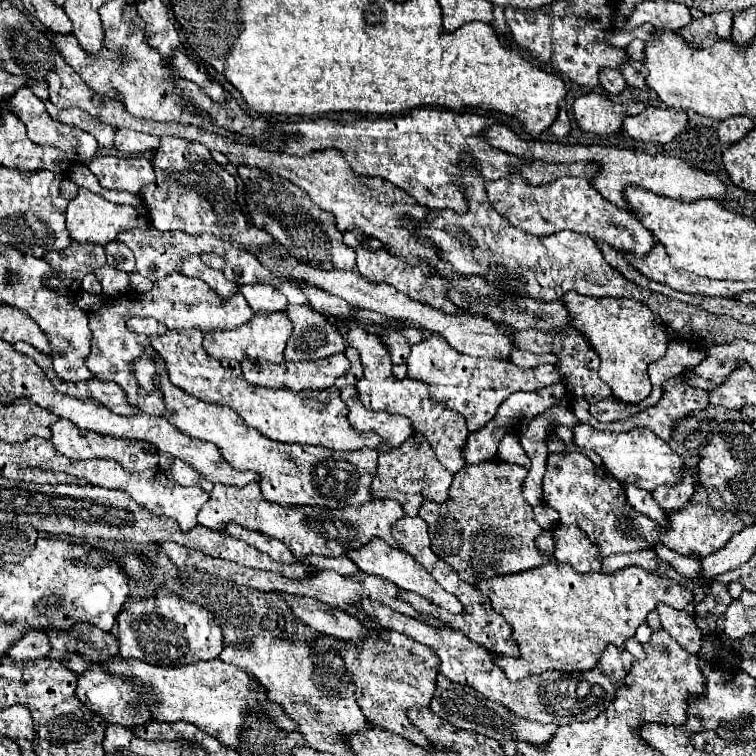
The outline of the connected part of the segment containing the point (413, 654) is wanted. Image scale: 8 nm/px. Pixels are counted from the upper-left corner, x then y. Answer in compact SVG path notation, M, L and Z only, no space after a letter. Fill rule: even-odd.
M383 629L383 635L367 631L367 643L359 643L359 647L355 647L355 643L343 643L343 639L331 639L331 635L317 635L311 641L311 653L319 655L333 651L343 659L345 669L353 677L355 699L371 725L403 735L419 747L429 747L421 731L405 717L405 711L411 707L429 707L439 659L425 645L415 643L413 639L407 643L407 639L407 635L391 629Z

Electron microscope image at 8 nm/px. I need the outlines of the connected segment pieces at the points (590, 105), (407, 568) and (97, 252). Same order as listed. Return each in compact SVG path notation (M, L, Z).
M601 93L581 95L573 105L573 117L583 131L595 135L609 135L621 129L624 111Z
M371 539L371 543L365 543L365 545L359 547L359 549L347 551L347 557L349 557L363 573L379 575L379 577L383 577L383 579L389 579L389 581L393 581L395 585L399 585L399 587L403 587L403 589L407 589L407 591L413 591L413 593L425 597L425 599L429 599L431 603L435 603L437 607L447 609L447 611L451 611L451 613L463 611L459 599L457 599L455 595L449 595L431 575L427 575L427 571L425 571L409 553L391 547L391 545L383 543L381 539Z
M73 243L63 251L49 251L45 261L53 267L53 275L47 279L51 289L63 295L75 295L81 287L79 283L87 273L105 265L105 249L89 243Z

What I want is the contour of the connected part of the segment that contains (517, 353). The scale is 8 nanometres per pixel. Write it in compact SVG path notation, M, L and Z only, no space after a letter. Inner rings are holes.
M515 349L511 351L509 359L519 365L519 367L537 367L541 363L553 363L553 365L559 365L559 359L551 353L543 353L543 355L535 355L535 353L527 353L527 351L521 351L521 349Z

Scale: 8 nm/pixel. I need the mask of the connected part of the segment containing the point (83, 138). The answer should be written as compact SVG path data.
M21 87L21 89L11 97L9 105L11 105L11 109L17 113L17 117L25 123L29 139L31 139L33 143L37 143L37 145L53 145L53 147L61 149L71 161L83 163L83 165L87 165L87 163L93 159L95 151L99 149L99 145L97 145L97 141L93 139L91 133L81 131L81 129L77 129L77 127L69 127L69 125L57 123L55 119L51 119L51 117L47 115L47 109L45 109L43 101L41 101L29 87Z

